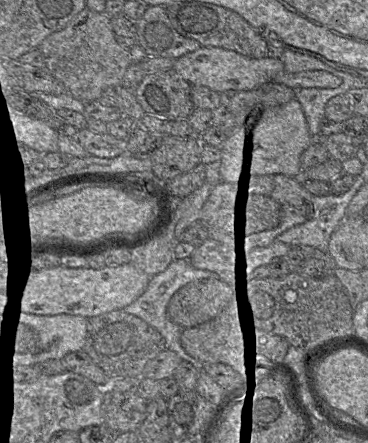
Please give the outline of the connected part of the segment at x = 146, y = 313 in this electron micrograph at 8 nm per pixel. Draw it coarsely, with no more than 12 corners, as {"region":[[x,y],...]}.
{"region":[[173,259],[150,276],[145,291],[125,312],[157,329],[170,349],[202,369],[181,344],[182,327],[167,315],[183,285],[217,277]]}

